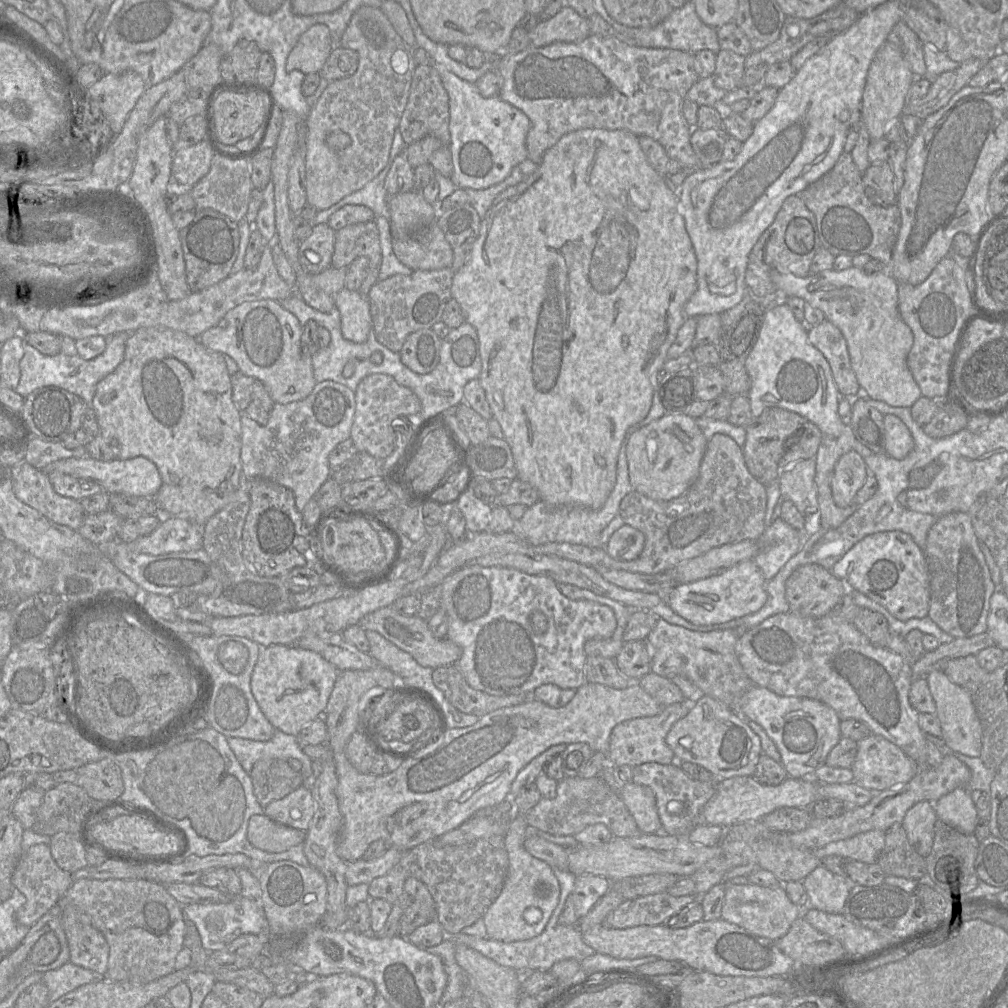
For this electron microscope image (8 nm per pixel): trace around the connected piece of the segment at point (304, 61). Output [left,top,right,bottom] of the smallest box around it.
[287,23,332,75]

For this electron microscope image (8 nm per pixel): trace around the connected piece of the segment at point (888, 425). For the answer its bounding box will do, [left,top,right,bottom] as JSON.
[884,415,914,459]

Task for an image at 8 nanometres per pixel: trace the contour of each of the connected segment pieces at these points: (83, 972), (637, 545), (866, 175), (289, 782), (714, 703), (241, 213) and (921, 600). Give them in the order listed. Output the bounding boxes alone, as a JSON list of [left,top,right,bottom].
[[41,962,97,1003],[606,524,644,561],[862,161,897,206],[249,759,304,808],[666,695,762,780],[189,155,253,222],[831,531,930,621]]

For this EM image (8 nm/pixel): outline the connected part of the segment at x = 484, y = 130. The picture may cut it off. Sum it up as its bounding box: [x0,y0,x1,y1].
[428,55,531,189]

